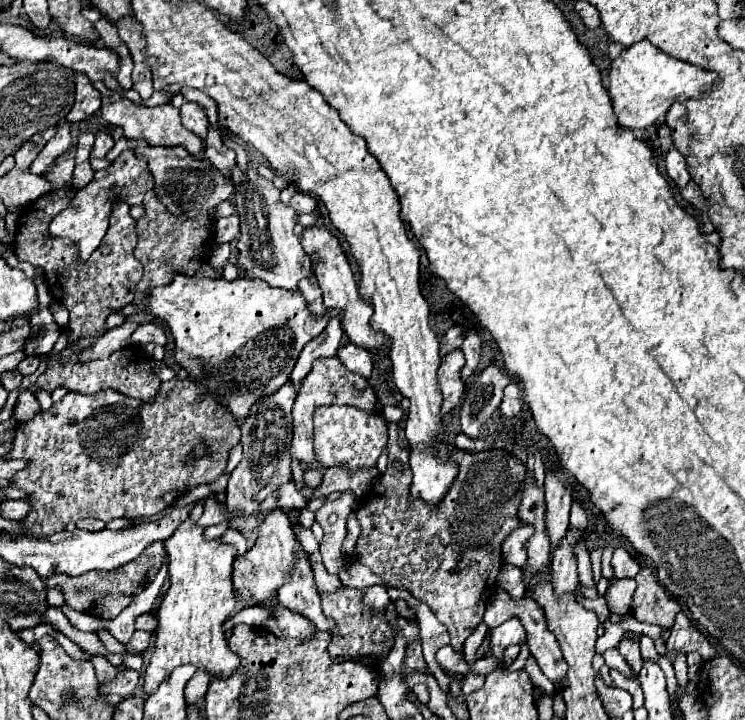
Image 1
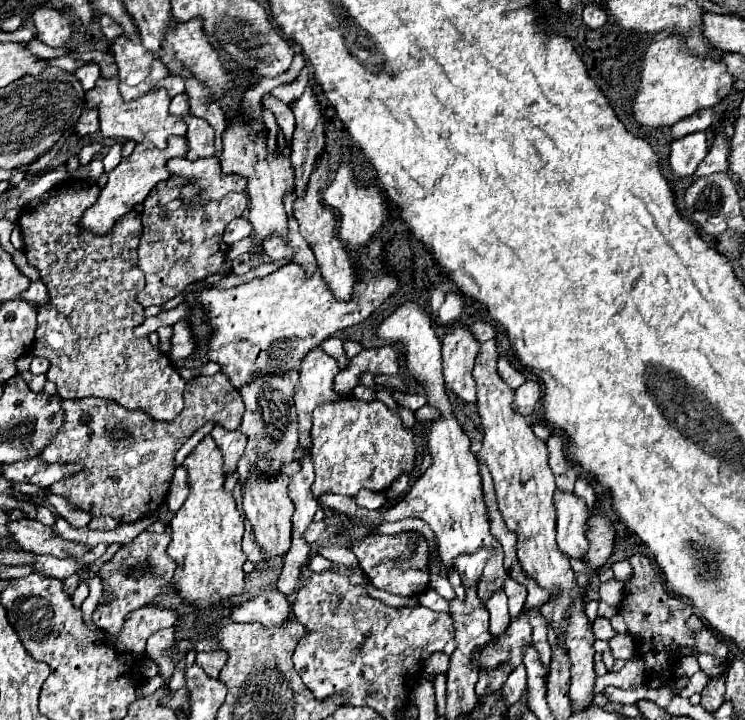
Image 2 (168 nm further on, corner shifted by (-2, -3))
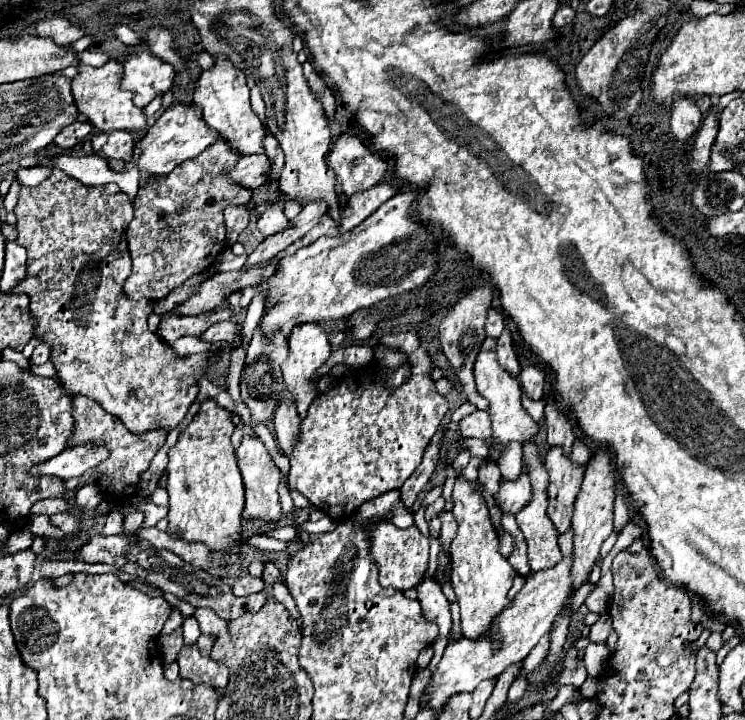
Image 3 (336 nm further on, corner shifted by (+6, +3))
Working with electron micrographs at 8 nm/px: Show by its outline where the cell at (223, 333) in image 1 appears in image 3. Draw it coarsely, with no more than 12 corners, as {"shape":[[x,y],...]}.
{"shape":[[396,194],[288,258],[264,338],[422,286],[434,238]]}

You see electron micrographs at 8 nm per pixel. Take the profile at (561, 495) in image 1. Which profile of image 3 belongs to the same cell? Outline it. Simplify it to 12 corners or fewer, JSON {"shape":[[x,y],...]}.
{"shape":[[546,406],[546,442],[568,456],[576,440],[568,416]]}

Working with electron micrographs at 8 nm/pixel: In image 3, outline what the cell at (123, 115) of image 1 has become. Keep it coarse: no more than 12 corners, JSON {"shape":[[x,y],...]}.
{"shape":[[78,66],[74,102],[100,132],[138,132],[144,108],[118,82],[122,66]]}

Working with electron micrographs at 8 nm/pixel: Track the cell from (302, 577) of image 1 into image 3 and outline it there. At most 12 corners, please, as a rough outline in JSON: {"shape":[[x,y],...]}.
{"shape":[[286,396],[274,414],[276,442],[286,458],[300,440],[298,412]]}

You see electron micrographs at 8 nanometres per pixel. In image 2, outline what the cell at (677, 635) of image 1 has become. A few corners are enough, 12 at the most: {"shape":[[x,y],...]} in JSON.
{"shape":[[698,616],[688,624],[696,630],[696,650],[720,658],[728,646],[710,632]]}

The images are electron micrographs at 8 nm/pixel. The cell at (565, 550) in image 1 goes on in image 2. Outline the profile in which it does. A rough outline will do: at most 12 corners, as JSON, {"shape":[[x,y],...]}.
{"shape":[[554,494],[558,548],[570,558],[588,550],[586,502]]}

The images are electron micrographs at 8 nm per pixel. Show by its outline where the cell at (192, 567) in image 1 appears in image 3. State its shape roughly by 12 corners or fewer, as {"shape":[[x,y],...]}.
{"shape":[[202,402],[168,452],[170,538],[240,550],[228,410]]}

